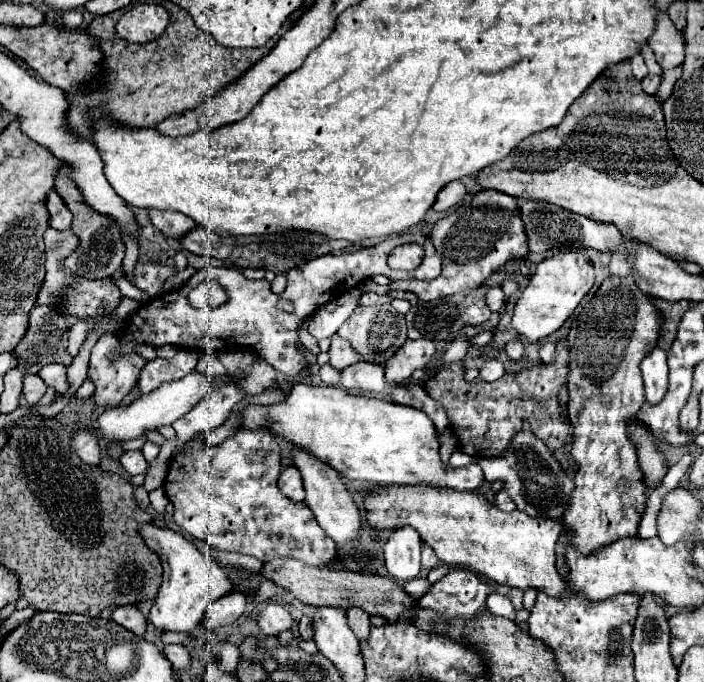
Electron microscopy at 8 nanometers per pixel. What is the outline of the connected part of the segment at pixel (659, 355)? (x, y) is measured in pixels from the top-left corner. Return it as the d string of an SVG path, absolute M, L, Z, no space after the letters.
M653 349L643 361L641 361L643 381L645 381L645 397L647 403L661 403L661 399L667 393L669 385L669 369L667 369L667 355L663 349Z

